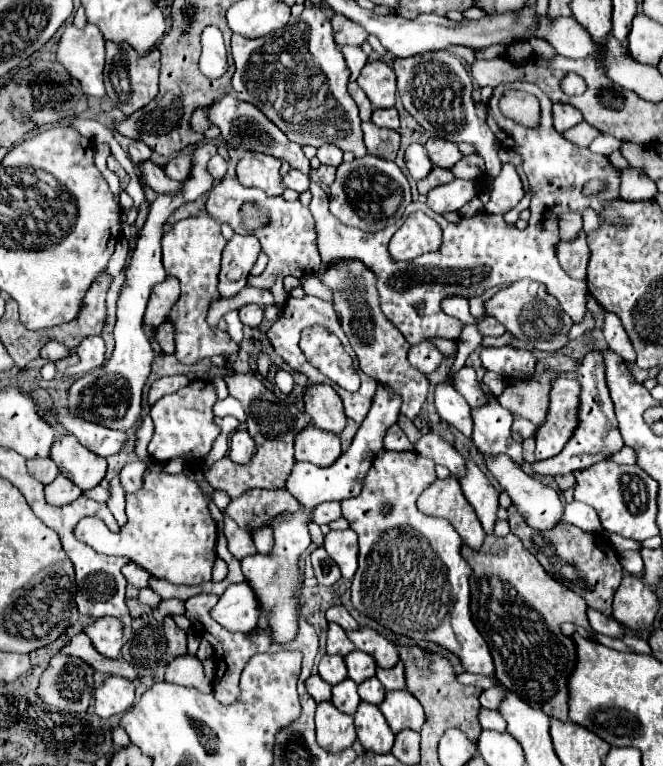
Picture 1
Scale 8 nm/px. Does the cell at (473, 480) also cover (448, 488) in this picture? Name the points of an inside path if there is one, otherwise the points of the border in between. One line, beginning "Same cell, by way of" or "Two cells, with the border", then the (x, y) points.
Two cells, with the border (459, 480), (464, 497), (470, 503), (471, 508), (474, 508), (475, 516), (478, 516), (479, 524), (482, 524), (487, 534)

